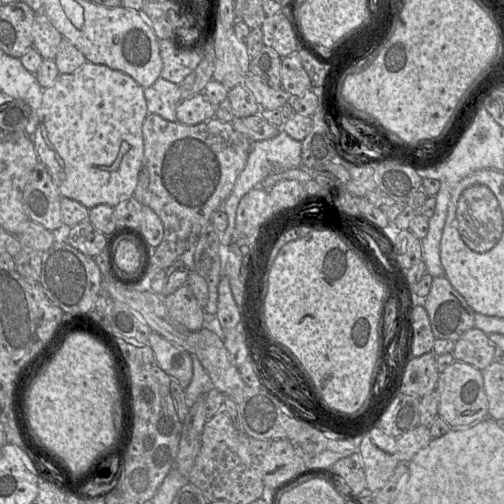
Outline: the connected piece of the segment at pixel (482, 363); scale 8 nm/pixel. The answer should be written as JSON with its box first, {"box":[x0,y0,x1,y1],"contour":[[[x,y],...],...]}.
{"box":[452,327,495,370],"contour":[[[473,327],[455,341],[452,355],[456,361],[483,370],[494,362],[495,349],[488,335]]]}

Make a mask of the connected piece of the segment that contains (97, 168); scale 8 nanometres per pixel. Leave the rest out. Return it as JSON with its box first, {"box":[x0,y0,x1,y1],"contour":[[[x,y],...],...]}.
{"box":[33,62,148,209],"contour":[[[86,62],[82,67],[71,74],[60,74],[51,86],[44,88],[42,103],[38,109],[38,123],[33,133],[33,143],[37,149],[40,161],[47,166],[60,194],[63,197],[68,197],[80,202],[88,209],[100,204],[115,207],[121,201],[133,196],[144,152],[142,126],[148,114],[144,88],[129,75],[118,70],[113,70],[102,64]]]}

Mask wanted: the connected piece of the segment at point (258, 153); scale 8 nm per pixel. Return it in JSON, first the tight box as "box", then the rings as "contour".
{"box":[221,130,301,249],"contour":[[[279,130],[279,133],[274,138],[252,142],[245,168],[240,173],[230,196],[223,204],[223,210],[228,216],[228,226],[221,235],[221,245],[223,248],[229,249],[231,244],[232,235],[235,229],[236,211],[242,197],[251,189],[257,187],[260,182],[272,172],[279,172],[280,170],[288,170],[290,168],[300,167],[301,150],[301,141],[291,138],[283,130]]]}

